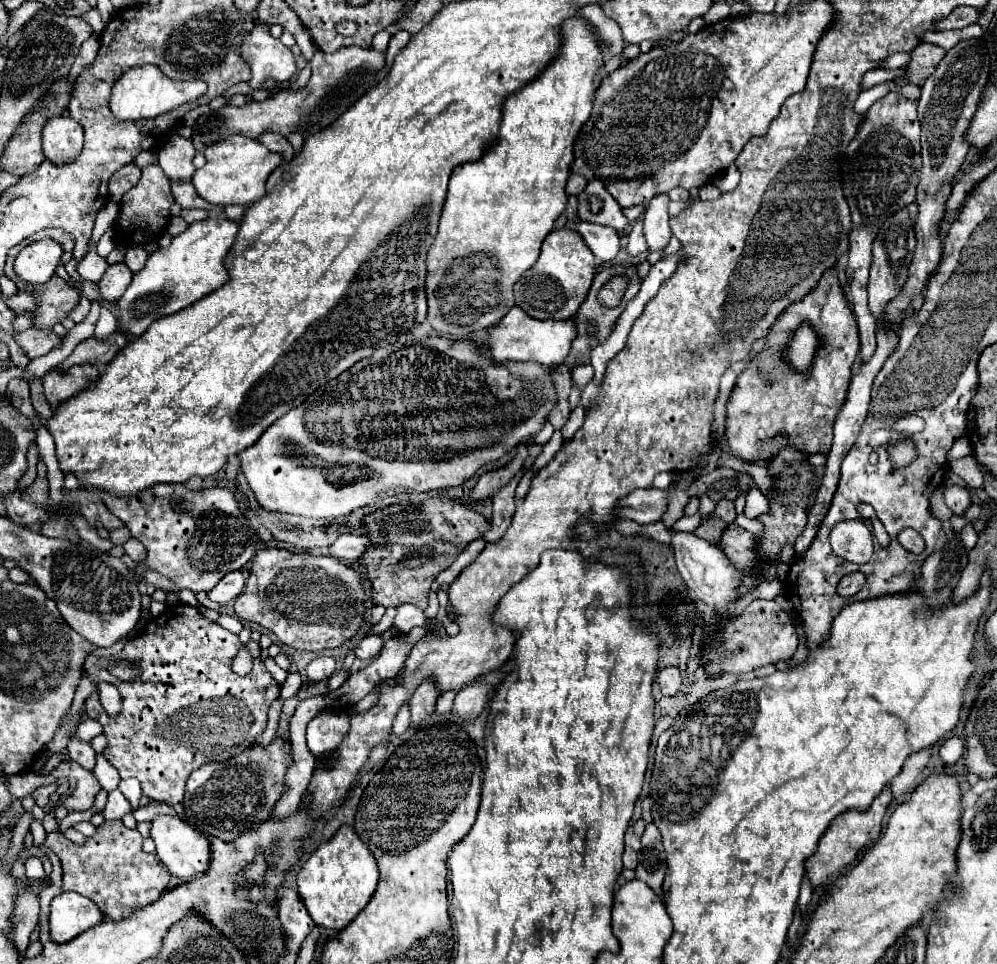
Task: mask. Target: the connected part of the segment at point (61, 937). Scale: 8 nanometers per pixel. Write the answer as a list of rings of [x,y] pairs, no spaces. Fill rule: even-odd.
[[[61,892],[51,902],[49,930],[51,940],[57,944],[65,944],[85,932],[91,926],[103,922],[101,910],[93,900],[77,894],[77,892]]]

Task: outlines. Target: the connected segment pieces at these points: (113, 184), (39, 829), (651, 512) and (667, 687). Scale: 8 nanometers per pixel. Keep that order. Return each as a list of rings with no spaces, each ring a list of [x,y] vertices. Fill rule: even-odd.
[[[127,164],[121,170],[117,170],[117,174],[113,174],[113,178],[109,182],[111,200],[119,202],[121,196],[139,182],[139,178],[141,178],[141,168],[135,164]]]
[[[34,818],[30,826],[30,832],[33,835],[34,845],[42,846],[47,836],[42,822]]]
[[[657,488],[635,490],[623,500],[623,504],[627,506],[621,506],[617,510],[617,516],[633,518],[637,524],[659,522],[667,510],[667,494],[669,490],[657,490]]]
[[[667,666],[667,668],[659,670],[657,684],[659,684],[659,690],[663,696],[677,696],[679,692],[683,692],[685,680],[677,666]]]

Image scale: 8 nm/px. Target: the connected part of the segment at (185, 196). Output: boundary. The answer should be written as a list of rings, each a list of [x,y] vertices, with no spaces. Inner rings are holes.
[[[171,180],[171,192],[173,198],[181,204],[181,208],[203,208],[203,210],[223,210],[221,206],[211,206],[209,202],[205,202],[191,180],[181,182],[181,180]]]

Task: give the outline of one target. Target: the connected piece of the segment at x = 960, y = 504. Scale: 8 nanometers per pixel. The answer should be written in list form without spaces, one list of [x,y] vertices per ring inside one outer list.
[[[943,486],[945,492],[945,502],[953,510],[955,516],[963,516],[965,510],[971,506],[971,496],[967,488],[961,486]]]

